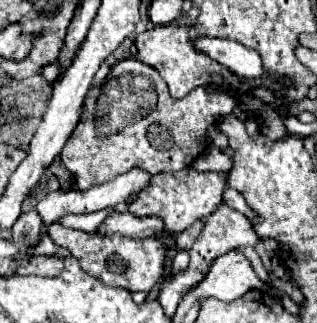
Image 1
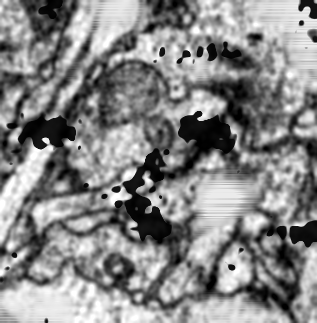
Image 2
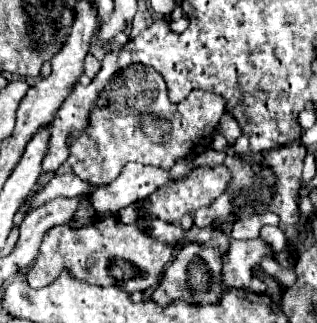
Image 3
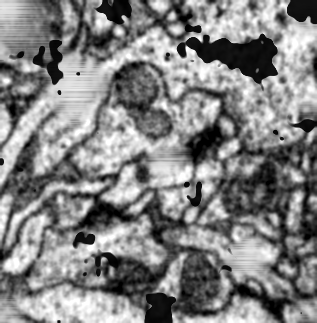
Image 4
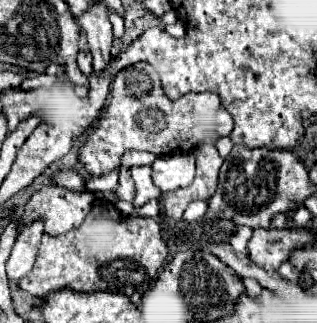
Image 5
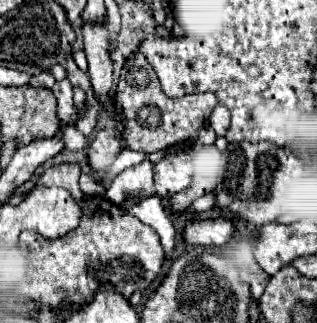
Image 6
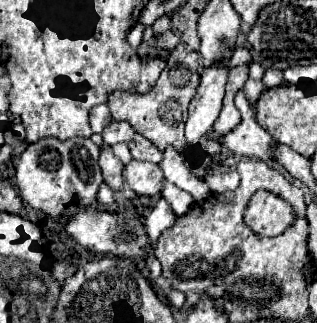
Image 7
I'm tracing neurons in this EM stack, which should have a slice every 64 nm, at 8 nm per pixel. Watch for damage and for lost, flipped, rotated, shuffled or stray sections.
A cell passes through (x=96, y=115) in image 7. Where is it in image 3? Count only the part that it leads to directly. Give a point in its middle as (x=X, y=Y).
(x=228, y=126)

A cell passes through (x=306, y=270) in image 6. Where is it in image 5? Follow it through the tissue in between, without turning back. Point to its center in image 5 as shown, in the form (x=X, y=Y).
(x=316, y=261)

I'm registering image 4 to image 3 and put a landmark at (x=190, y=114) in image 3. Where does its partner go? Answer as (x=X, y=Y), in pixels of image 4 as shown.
(x=190, y=114)

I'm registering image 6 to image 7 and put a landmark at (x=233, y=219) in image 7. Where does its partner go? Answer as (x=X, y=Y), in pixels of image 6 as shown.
(x=83, y=219)

